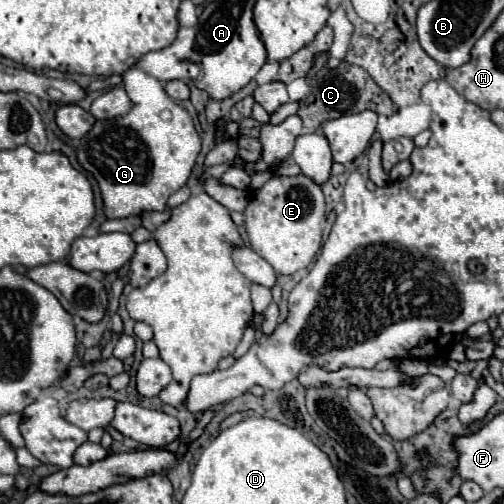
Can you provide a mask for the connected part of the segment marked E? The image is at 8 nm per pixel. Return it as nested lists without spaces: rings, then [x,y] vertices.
[[[298,174],[292,178],[270,178],[252,194],[244,210],[244,224],[252,250],[258,252],[276,274],[294,274],[302,268],[308,268],[320,250],[324,210],[322,188],[310,182],[306,176]]]

